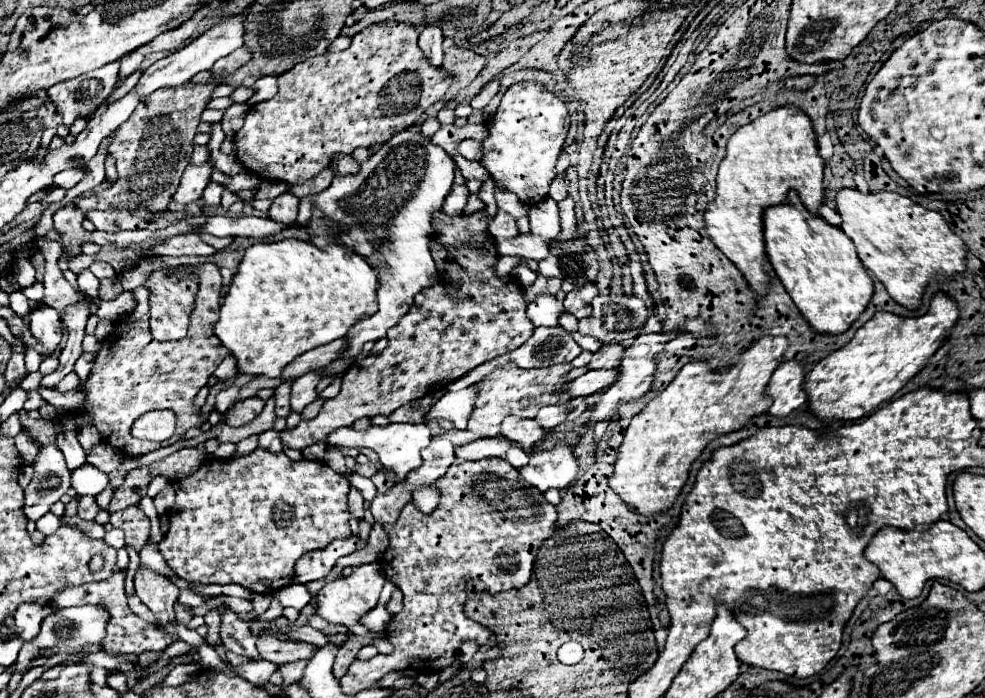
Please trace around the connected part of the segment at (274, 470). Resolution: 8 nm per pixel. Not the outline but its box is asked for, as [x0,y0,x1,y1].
[158,447,352,593]

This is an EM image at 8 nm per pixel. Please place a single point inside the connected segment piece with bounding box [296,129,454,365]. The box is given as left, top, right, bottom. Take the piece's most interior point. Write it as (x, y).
(384, 212)

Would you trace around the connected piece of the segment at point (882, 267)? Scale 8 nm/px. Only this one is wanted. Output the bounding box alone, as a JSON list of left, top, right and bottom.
[836,189,966,309]

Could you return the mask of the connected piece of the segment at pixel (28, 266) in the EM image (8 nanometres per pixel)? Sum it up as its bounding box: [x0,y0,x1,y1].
[14,257,36,287]

